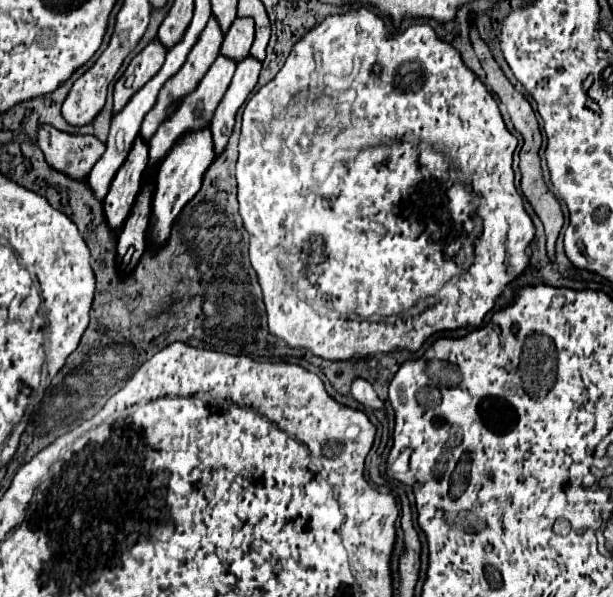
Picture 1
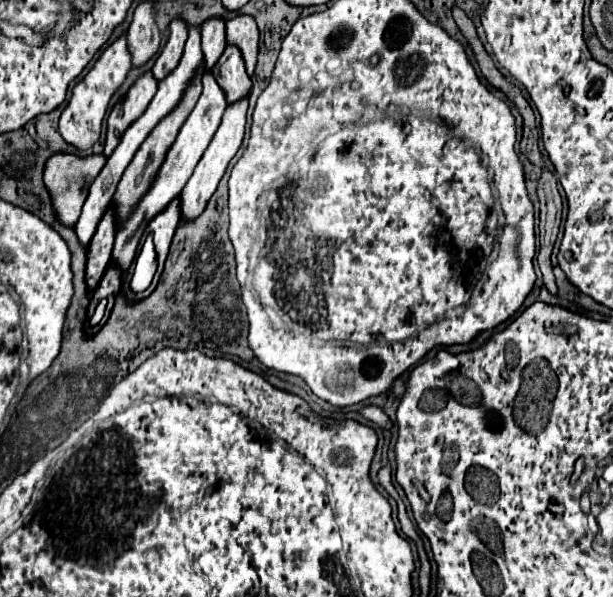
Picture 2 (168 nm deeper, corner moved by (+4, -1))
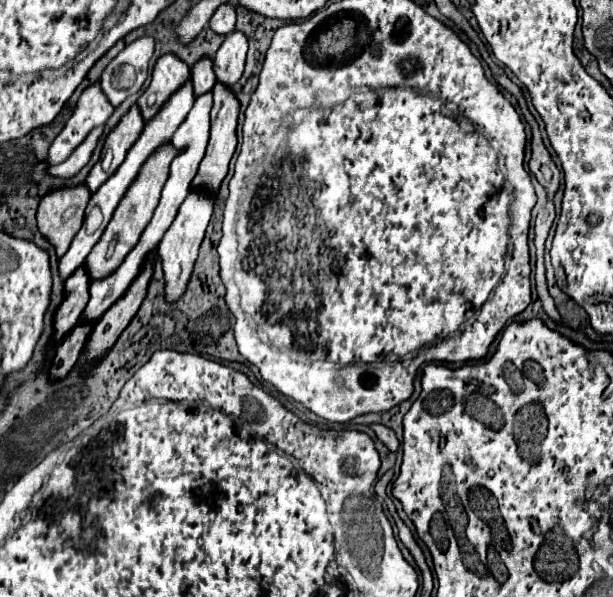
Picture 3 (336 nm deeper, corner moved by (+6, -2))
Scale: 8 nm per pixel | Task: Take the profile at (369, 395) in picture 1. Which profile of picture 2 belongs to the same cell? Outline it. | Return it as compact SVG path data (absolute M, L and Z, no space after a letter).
M366 407L366 409L362 411L362 415L364 415L368 421L372 421L372 423L380 425L380 427L382 427L382 429L386 429L386 431L390 431L390 429L392 429L392 423L390 423L388 415L386 415L382 409L378 409L378 407Z

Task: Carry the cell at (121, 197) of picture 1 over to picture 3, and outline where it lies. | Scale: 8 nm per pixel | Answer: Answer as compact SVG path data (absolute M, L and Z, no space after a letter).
M80 266L68 280L66 280L66 296L62 306L56 310L56 334L54 340L60 342L80 320L84 306L88 304L90 296L90 276L84 266Z

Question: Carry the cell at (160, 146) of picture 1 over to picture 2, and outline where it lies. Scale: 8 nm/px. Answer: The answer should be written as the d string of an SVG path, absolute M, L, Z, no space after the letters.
M204 73L202 75L202 95L196 103L196 107L192 109L192 113L188 115L186 123L182 125L174 145L170 147L168 155L166 155L166 161L162 163L150 191L142 197L142 201L138 203L138 207L134 209L134 213L130 215L130 219L126 221L124 229L118 231L116 239L114 239L114 249L112 249L112 261L110 263L118 263L118 267L122 267L122 271L126 273L134 261L134 255L136 255L136 249L138 249L138 243L142 239L142 233L144 229L148 227L150 219L154 219L154 215L158 215L160 211L164 211L168 207L170 201L174 201L180 193L182 193L182 187L188 183L190 175L194 173L194 167L198 165L200 157L204 155L206 147L210 145L220 121L222 121L222 113L226 109L226 99L224 99L224 93L222 89L218 87L218 83L214 83L214 77L212 73Z

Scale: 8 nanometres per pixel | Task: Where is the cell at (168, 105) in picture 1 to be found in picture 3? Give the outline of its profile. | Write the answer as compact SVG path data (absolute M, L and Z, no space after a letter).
M164 142L142 164L138 176L128 186L124 198L118 202L118 208L114 210L114 216L108 222L102 238L98 240L98 244L92 248L92 252L86 258L86 268L88 268L90 280L96 280L100 276L108 276L110 272L114 272L120 266L120 260L124 260L124 256L136 246L136 240L140 238L144 224L148 224L148 220L152 218L152 208L156 208L156 200L160 200L160 188L164 186L164 180L168 178L168 164L172 162L174 156L176 156L176 148L168 142Z

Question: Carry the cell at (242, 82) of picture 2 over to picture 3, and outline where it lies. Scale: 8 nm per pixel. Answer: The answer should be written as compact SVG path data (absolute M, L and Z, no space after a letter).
M216 82L216 86L212 88L214 94L214 106L212 106L212 130L210 130L210 142L208 142L208 150L206 156L198 168L196 180L192 182L194 186L202 186L202 188L210 188L210 190L218 190L222 178L228 172L228 162L236 150L236 126L238 126L238 114L240 114L240 100L236 98L236 94L230 90L230 86Z

